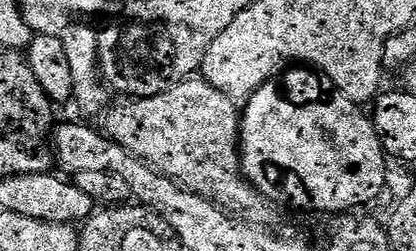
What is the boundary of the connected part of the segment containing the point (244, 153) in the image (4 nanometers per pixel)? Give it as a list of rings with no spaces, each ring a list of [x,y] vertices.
[[[288,68],[278,79],[263,84],[242,106],[239,159],[243,176],[268,202],[276,201],[291,209],[312,209],[315,213],[343,215],[354,210],[351,209],[354,205],[367,205],[370,201],[377,200],[379,192],[387,185],[389,161],[383,152],[374,120],[368,114],[366,117],[359,109],[362,108],[350,101],[318,69]]]

